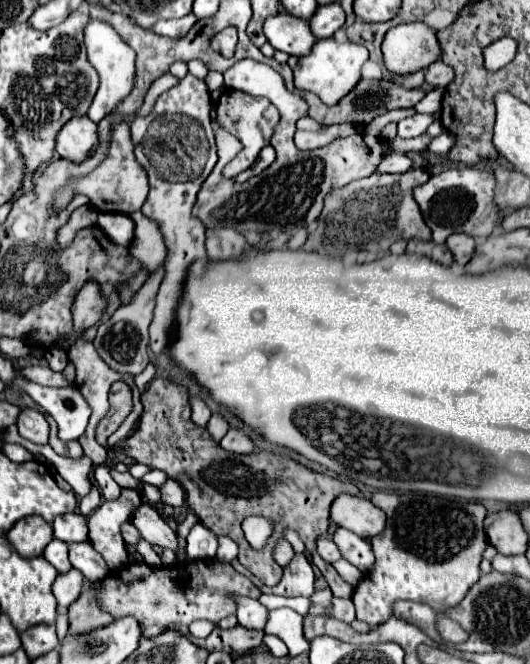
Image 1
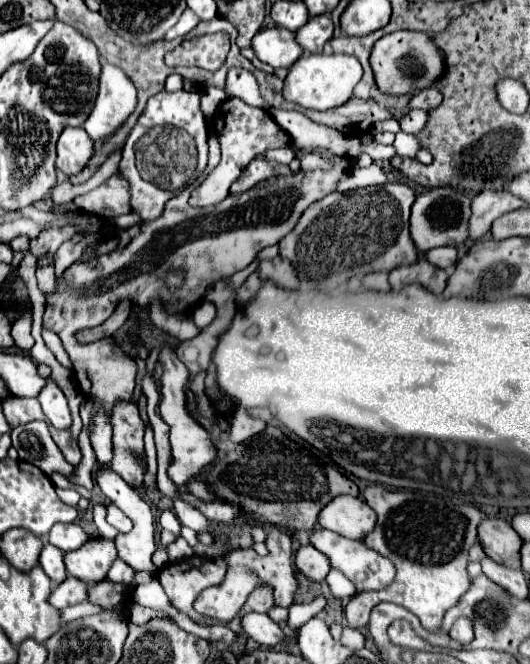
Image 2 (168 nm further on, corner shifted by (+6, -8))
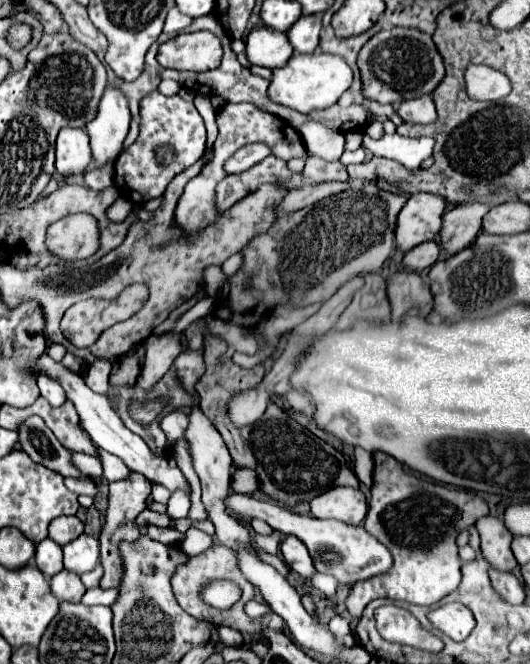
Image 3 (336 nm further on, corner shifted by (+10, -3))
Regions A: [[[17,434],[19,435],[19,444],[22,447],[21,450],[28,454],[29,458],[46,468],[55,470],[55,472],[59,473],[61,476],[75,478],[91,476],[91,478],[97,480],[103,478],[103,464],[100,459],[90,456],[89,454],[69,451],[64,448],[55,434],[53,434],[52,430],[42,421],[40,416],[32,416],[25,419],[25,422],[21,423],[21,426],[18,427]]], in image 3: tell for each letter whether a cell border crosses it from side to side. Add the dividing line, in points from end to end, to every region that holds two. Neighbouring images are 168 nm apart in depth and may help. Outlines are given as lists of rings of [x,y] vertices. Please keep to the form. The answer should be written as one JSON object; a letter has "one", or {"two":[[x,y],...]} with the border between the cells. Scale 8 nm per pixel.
{"A":{"two":[[71,451],[71,461],[85,475]]}}

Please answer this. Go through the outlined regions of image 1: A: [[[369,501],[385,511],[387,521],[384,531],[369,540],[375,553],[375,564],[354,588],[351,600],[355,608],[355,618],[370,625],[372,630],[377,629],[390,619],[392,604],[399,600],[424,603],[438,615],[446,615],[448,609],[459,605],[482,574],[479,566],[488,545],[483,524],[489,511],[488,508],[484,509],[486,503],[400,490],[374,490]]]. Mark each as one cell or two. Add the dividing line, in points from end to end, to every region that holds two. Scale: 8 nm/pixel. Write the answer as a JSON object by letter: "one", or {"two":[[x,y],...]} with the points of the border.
{"A":"one"}

